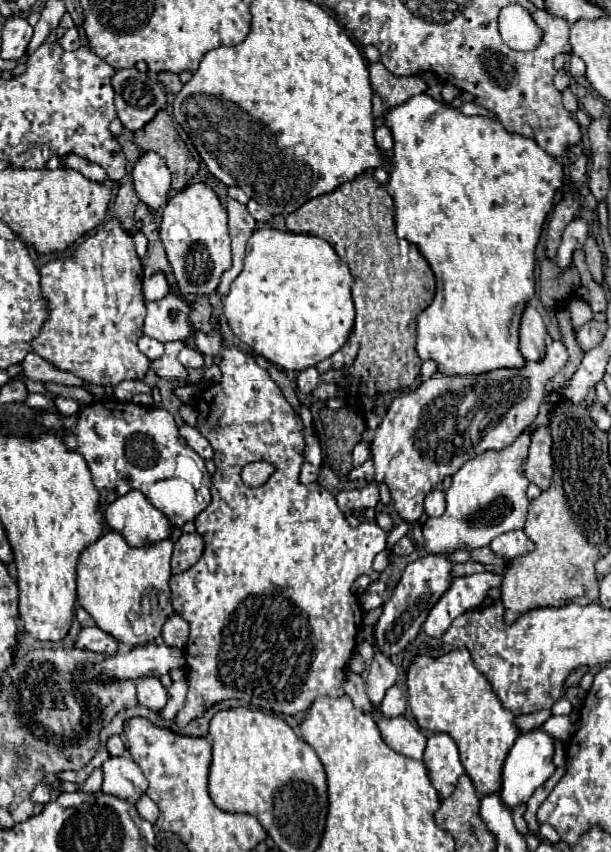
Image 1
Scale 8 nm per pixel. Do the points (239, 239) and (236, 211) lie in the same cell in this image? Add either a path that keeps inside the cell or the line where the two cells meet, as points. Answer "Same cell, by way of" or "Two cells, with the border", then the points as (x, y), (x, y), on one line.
Same cell, by way of (243, 226)

